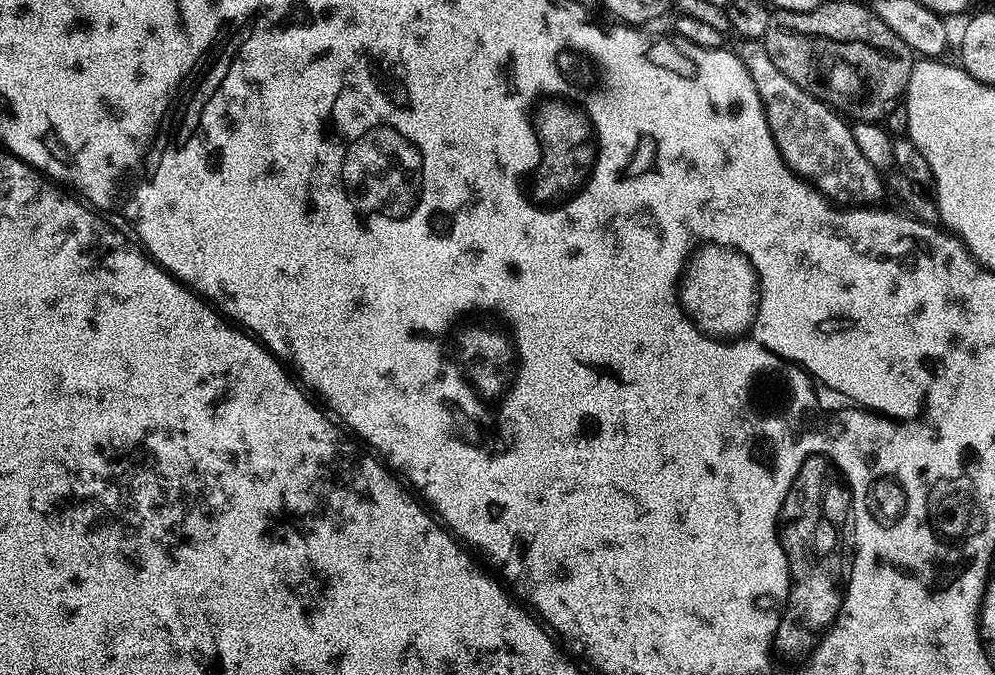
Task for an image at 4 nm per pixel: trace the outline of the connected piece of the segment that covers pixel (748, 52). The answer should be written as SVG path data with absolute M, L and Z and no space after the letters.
M744 40L742 46L744 49L739 49L738 55L741 60L743 60L746 70L750 74L750 78L754 78L754 88L758 90L758 94L762 98L762 106L764 107L764 113L766 114L766 120L770 126L770 132L774 138L774 142L778 146L778 150L782 154L782 158L787 162L787 164L792 167L793 172L797 172L804 180L807 180L808 183L814 185L820 193L829 200L835 202L840 206L872 206L877 203L876 200L880 195L884 196L885 181L882 179L881 173L876 167L873 166L870 162L866 162L866 158L862 155L862 150L858 150L858 142L854 142L854 134L852 133L851 127L845 122L845 119L838 115L829 105L825 104L823 100L820 100L817 96L812 96L806 90L802 90L794 82L790 82L790 78L786 78L786 74L782 74L782 70L778 70L778 66L774 66L774 62L770 62L768 57L768 52L764 48L763 43L760 40Z

